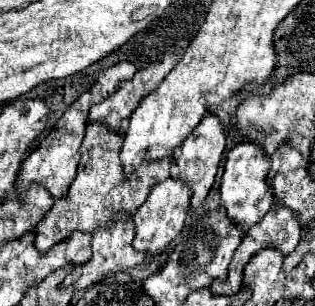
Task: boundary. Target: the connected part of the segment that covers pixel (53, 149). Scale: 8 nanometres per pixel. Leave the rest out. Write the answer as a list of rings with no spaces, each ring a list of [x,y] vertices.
[[[122,61],[118,65],[112,65],[108,67],[96,81],[96,85],[82,93],[70,107],[68,111],[58,119],[58,123],[54,125],[52,133],[40,143],[40,147],[36,151],[30,153],[30,157],[22,163],[20,167],[20,175],[18,175],[18,189],[26,189],[28,185],[44,185],[54,199],[60,199],[66,189],[70,187],[74,175],[76,175],[76,165],[78,165],[78,159],[80,159],[80,143],[82,143],[82,137],[84,137],[84,129],[86,129],[86,119],[88,119],[88,109],[96,103],[102,103],[104,99],[108,99],[112,93],[116,93],[116,89],[120,87],[122,81],[126,79],[132,79],[132,75],[136,73],[136,67],[134,63],[128,63],[128,61]]]

